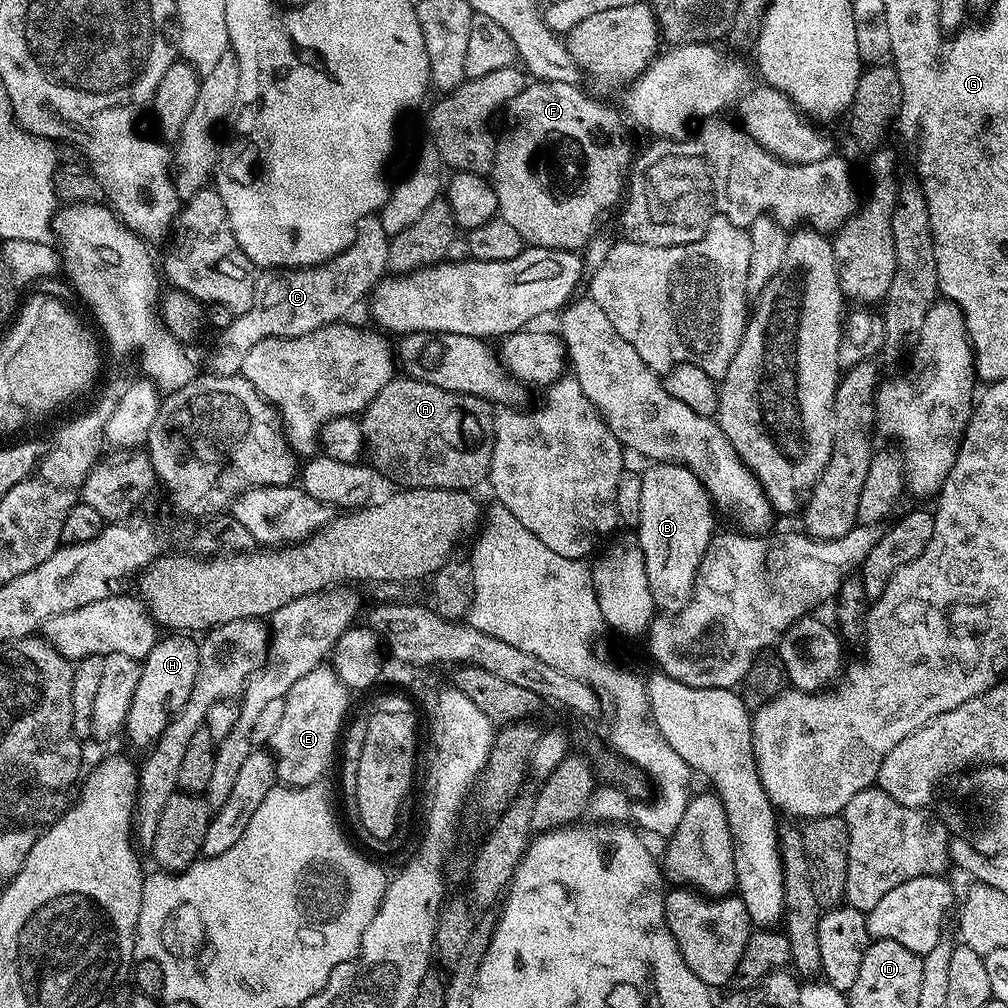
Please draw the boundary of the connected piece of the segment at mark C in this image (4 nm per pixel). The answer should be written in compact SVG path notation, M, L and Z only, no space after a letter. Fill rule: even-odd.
M373 214L360 221L356 230L356 241L345 252L339 252L333 260L327 260L325 264L313 264L307 268L273 268L257 271L254 302L250 302L250 310L246 310L241 316L233 316L230 326L219 329L217 336L220 337L216 340L216 353L212 356L211 371L218 376L235 376L240 372L240 364L244 361L244 355L250 350L250 346L262 342L267 336L301 336L327 324L343 321L347 317L344 315L385 279L389 271L389 239L379 215Z

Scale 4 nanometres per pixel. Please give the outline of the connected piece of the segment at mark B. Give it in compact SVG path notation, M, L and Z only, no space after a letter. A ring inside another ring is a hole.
M656 462L652 468L643 469L642 482L642 514L638 539L642 546L642 558L646 562L646 578L650 581L650 594L654 594L657 609L664 614L679 614L692 601L692 593L696 590L696 578L700 575L700 563L712 541L712 497L704 488L704 483L682 463Z

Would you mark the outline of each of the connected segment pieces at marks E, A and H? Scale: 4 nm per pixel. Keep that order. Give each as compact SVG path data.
M331 666L310 670L310 674L298 678L298 682L290 686L288 695L283 699L282 722L278 722L278 730L274 730L270 741L276 761L276 775L281 785L304 788L307 784L315 784L331 766L332 759L334 764L342 740L342 729L349 715L348 696L350 689L340 681Z
M407 374L397 375L370 401L359 421L364 433L364 447L372 455L370 464L381 477L393 480L396 486L410 488L455 488L475 489L475 484L484 484L488 479L494 434L494 408L489 401L479 400L470 394L458 394L442 390L442 386L430 386L430 382L414 380Z
M164 634L159 637L142 662L138 690L134 690L134 702L130 702L130 714L126 736L136 744L151 745L164 733L176 713L186 706L194 690L200 665L200 645L188 634Z

